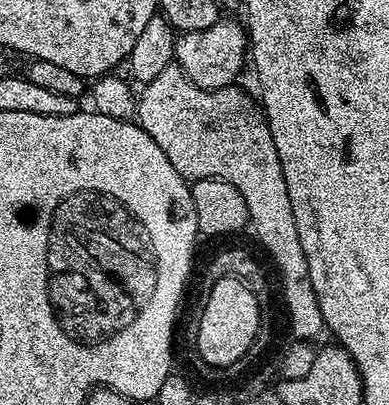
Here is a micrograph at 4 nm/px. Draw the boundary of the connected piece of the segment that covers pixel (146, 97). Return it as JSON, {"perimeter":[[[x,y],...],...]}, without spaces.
{"perimeter":[[[174,64],[163,68],[163,72],[159,72],[159,76],[155,76],[155,80],[146,82],[140,87],[135,118],[139,125],[145,129],[147,136],[151,136],[151,140],[155,140],[155,144],[159,144],[159,148],[163,148],[167,160],[171,160],[171,164],[175,164],[175,172],[179,172],[187,180],[218,178],[239,188],[239,196],[243,196],[243,200],[247,200],[251,230],[257,233],[262,248],[273,257],[274,264],[281,269],[281,294],[285,297],[285,310],[289,313],[289,326],[293,329],[294,336],[297,338],[317,338],[325,330],[325,321],[323,320],[323,312],[319,312],[319,300],[315,296],[315,288],[311,288],[311,272],[307,268],[307,256],[303,256],[303,244],[299,244],[299,232],[295,228],[295,212],[291,208],[291,196],[287,196],[287,180],[283,176],[283,164],[279,164],[279,152],[275,152],[275,140],[271,140],[271,128],[265,123],[265,115],[260,105],[254,99],[252,102],[243,91],[237,89],[236,85],[232,85],[224,86],[218,90],[204,90],[191,82],[189,77]]]}

